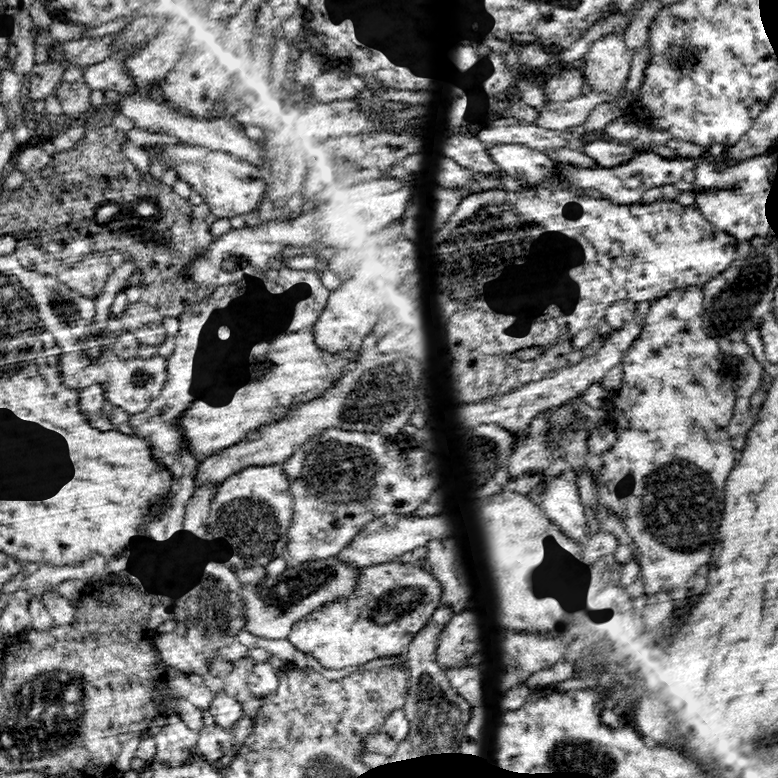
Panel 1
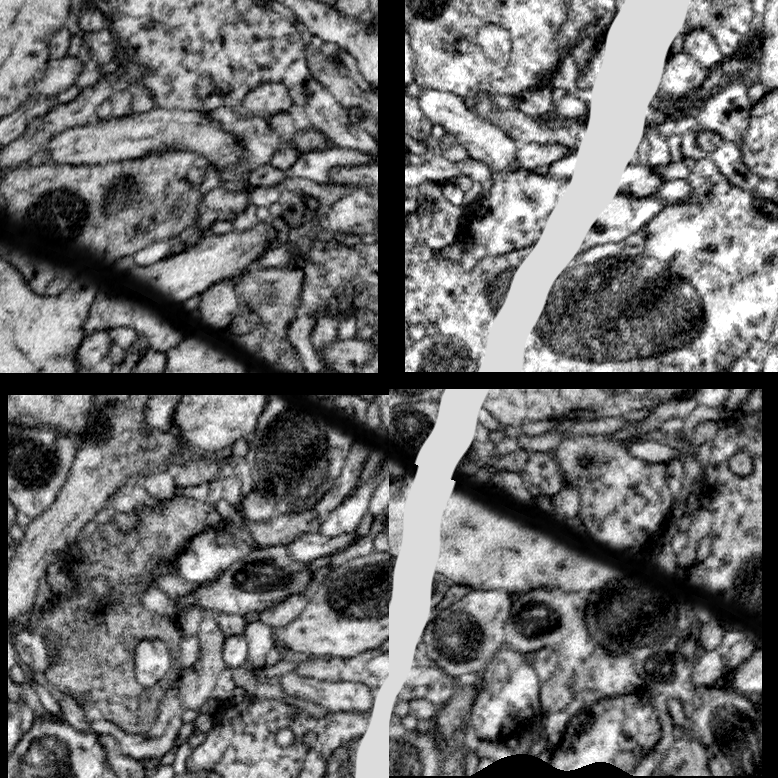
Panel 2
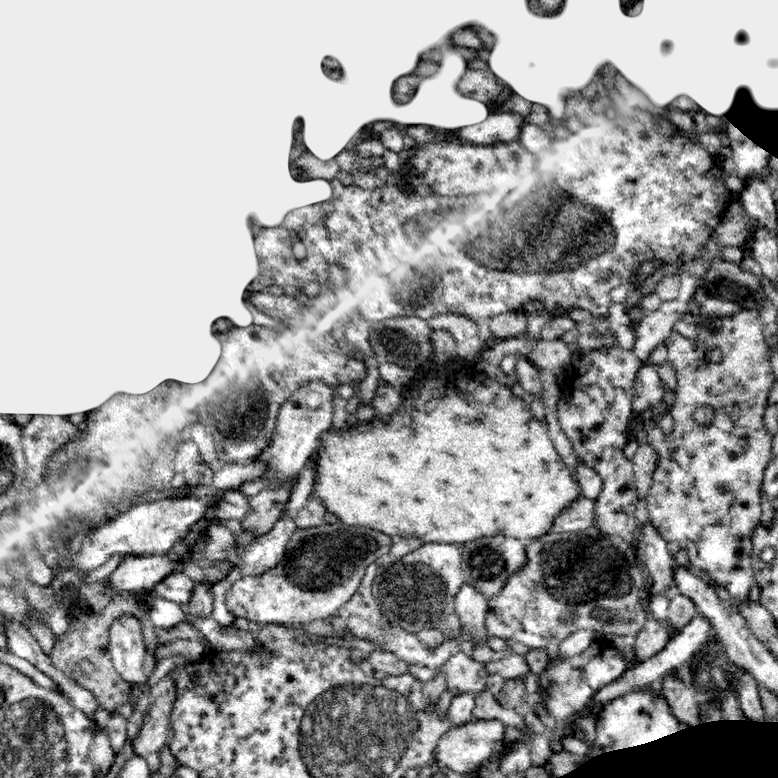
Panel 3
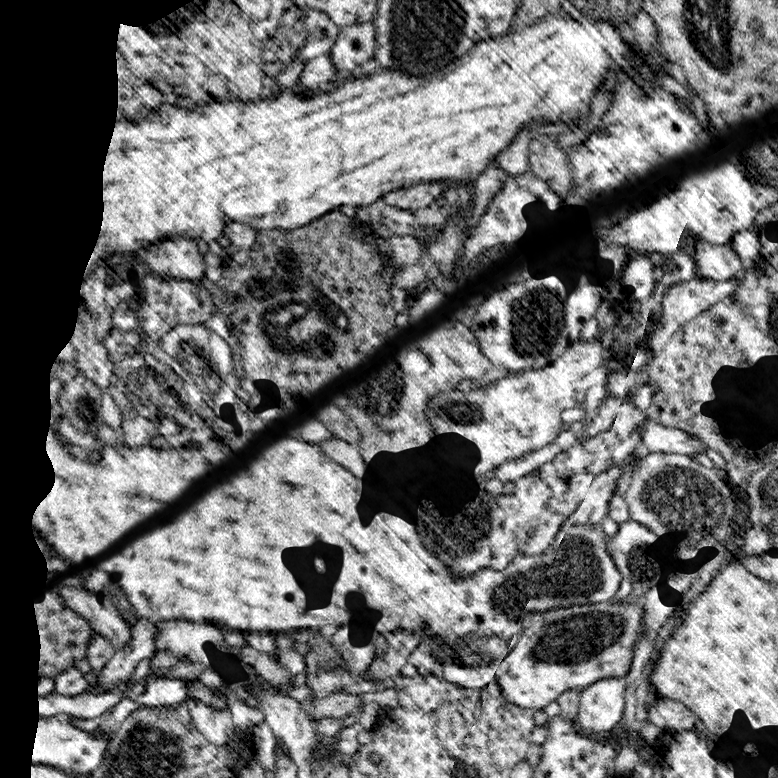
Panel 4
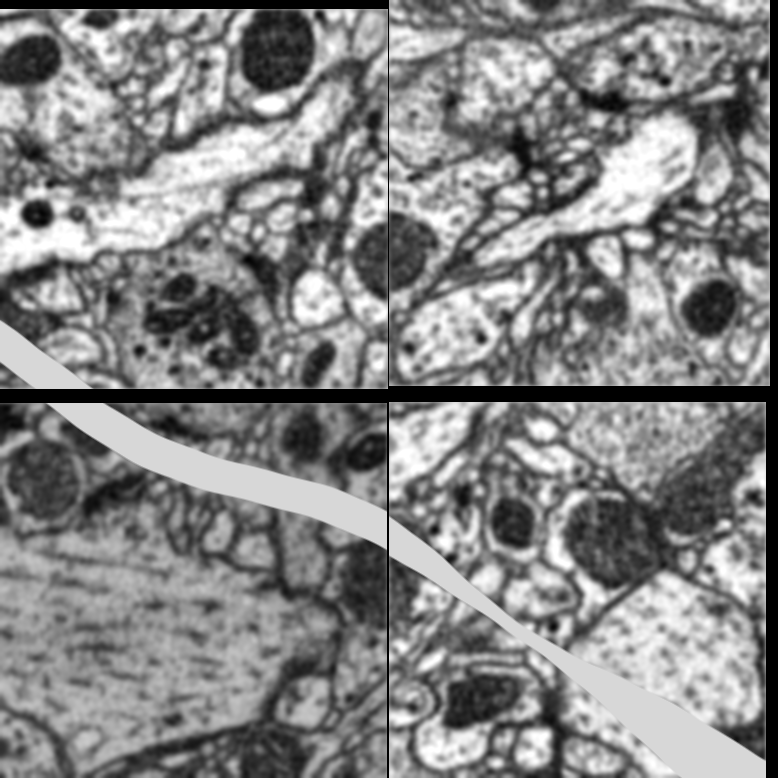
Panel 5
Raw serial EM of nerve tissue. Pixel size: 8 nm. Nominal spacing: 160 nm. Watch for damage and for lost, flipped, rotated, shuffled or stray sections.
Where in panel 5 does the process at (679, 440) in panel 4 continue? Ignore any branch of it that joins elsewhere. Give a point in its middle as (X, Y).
(556, 460)

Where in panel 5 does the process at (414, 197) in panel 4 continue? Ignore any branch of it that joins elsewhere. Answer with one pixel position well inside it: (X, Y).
(256, 197)

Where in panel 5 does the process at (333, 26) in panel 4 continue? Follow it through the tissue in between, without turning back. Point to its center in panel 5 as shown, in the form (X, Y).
(177, 51)

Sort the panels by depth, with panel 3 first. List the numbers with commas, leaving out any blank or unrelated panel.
3, 2, 1, 5, 4

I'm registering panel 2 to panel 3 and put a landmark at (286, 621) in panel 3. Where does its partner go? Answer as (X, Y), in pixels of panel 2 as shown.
(309, 655)

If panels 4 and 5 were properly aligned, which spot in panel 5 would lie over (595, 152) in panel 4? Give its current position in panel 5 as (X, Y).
(449, 118)

